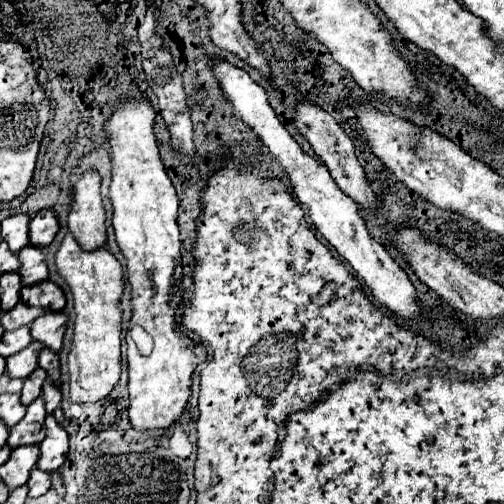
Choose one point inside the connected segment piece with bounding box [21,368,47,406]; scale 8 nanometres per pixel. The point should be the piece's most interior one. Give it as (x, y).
(32, 388)

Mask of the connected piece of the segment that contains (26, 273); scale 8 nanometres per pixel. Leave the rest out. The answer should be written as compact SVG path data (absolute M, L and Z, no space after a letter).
M27 246L17 256L19 256L19 262L21 262L19 276L21 276L23 286L41 284L43 280L47 280L47 266L45 266L45 258L43 258L41 248Z

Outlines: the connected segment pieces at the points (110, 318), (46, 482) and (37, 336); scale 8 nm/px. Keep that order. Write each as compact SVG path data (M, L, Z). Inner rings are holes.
M69 232L63 240L63 244L59 246L57 254L55 254L55 264L57 264L57 272L59 276L67 282L71 294L73 294L73 302L75 302L75 328L73 328L73 342L71 342L71 352L67 358L67 366L69 366L69 394L73 402L97 402L101 398L105 398L113 386L119 380L119 372L121 372L121 308L119 308L119 298L123 294L123 270L121 264L117 262L117 258L107 250L107 248L95 248L91 252L83 250L77 240L73 238L73 234Z
M33 468L27 486L29 486L29 496L41 496L41 494L45 494L45 492L51 488L49 474L47 474L47 472L41 472L41 470L37 470L37 468Z
M45 312L31 324L31 338L45 344L49 350L59 352L65 334L67 316L63 312Z

